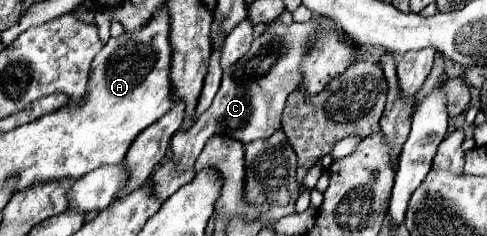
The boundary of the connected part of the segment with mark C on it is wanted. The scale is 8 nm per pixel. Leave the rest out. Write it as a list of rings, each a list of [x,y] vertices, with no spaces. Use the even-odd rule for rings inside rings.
[[[312,18],[306,24],[294,22],[288,28],[284,24],[272,24],[268,32],[252,42],[252,48],[244,58],[230,66],[230,70],[224,70],[222,86],[212,106],[194,122],[190,130],[176,132],[172,136],[172,162],[178,166],[178,172],[194,172],[198,154],[202,152],[206,140],[214,134],[236,138],[246,144],[258,138],[270,138],[276,130],[280,130],[284,102],[288,94],[294,92],[294,82],[298,82],[298,58],[302,58],[302,50],[306,50],[306,38],[310,38],[314,26],[334,28],[334,22],[328,18]]]

